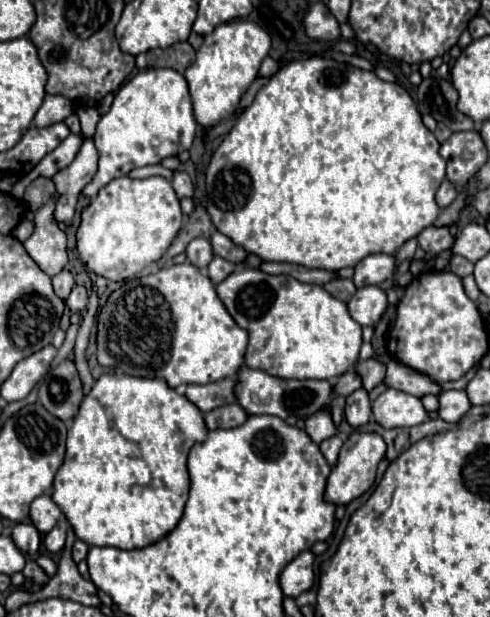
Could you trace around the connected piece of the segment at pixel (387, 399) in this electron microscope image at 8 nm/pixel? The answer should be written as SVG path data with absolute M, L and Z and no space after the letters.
M387 389L373 401L373 417L385 429L413 427L431 419L419 397L397 389Z

